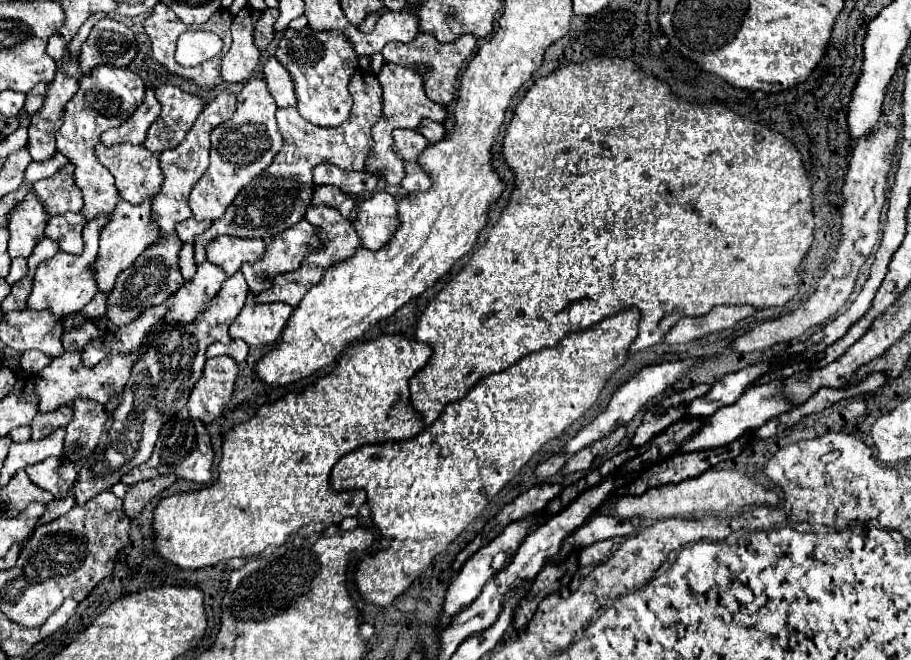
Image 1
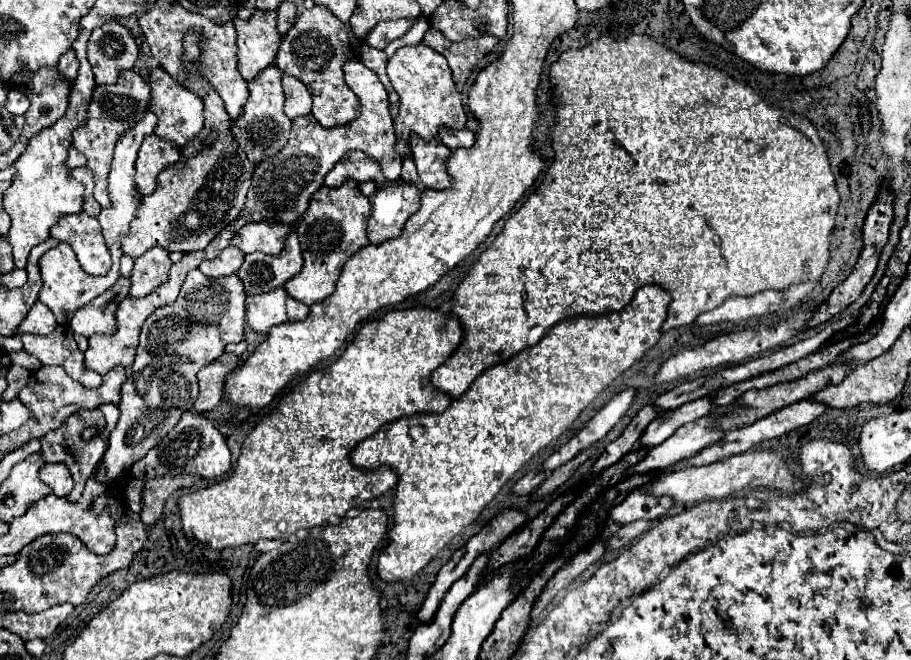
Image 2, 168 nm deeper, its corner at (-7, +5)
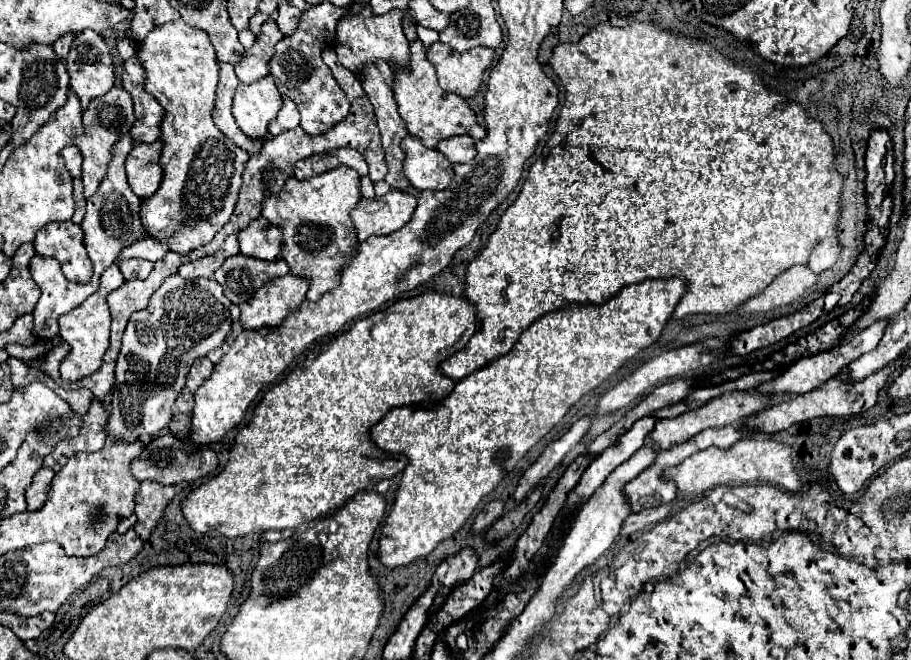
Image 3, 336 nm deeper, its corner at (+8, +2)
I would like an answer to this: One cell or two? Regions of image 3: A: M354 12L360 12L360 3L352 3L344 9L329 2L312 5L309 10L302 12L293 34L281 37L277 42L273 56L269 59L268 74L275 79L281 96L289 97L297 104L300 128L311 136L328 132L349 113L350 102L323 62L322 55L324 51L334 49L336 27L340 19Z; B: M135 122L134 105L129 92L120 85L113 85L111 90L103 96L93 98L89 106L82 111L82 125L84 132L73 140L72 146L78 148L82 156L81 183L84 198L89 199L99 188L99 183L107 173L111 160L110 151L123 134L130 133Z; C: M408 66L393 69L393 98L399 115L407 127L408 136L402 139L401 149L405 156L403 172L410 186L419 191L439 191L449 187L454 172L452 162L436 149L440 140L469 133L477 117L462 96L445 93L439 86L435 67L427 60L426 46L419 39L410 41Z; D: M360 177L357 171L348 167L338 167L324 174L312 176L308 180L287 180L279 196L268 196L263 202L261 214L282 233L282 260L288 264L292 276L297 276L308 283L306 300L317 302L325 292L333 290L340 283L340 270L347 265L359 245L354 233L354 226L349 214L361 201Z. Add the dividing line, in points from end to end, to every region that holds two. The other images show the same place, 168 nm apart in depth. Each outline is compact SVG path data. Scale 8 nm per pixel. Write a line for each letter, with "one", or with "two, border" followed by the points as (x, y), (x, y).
A: one
B: one
C: two, border (408, 135), (414, 135), (427, 147), (435, 148)
D: one

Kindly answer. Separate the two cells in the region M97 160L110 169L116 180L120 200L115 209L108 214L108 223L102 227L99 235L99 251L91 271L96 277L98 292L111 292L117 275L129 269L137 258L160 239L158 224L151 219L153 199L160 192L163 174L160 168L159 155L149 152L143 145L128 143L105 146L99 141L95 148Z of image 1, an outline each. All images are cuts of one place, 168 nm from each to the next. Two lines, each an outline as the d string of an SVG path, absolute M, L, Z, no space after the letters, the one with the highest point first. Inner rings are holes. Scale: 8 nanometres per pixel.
M99 141L94 148L94 153L97 160L107 169L110 169L111 174L113 174L120 199L138 205L147 200L153 201L159 194L164 179L160 168L159 155L149 152L145 146L128 143L105 146Z
M120 199L115 209L108 214L108 223L102 227L99 235L99 251L96 262L93 262L91 271L96 277L98 292L111 292L113 290L117 275L123 270L129 269L137 258L160 239L158 224L151 219L152 201L144 201L133 205Z

